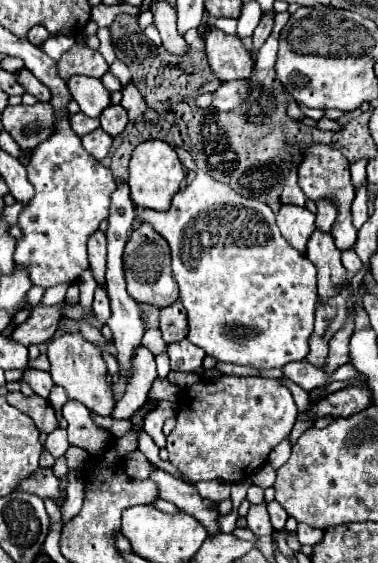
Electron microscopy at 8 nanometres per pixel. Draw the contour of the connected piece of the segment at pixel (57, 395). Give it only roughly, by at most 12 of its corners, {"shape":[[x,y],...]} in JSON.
{"shape":[[54,386],[50,392],[50,404],[60,410],[68,400],[62,386]]}

